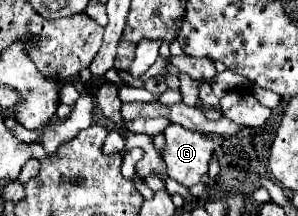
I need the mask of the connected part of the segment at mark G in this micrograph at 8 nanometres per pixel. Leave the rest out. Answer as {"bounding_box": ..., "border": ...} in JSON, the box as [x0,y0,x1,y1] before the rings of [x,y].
{"bounding_box":[164,123,214,187],"border":[[[170,123],[164,135],[164,161],[168,167],[168,175],[184,187],[200,183],[206,177],[210,159],[214,155],[212,139],[202,137],[194,131],[186,131],[182,125],[176,123]]]}

